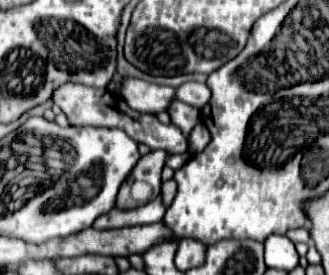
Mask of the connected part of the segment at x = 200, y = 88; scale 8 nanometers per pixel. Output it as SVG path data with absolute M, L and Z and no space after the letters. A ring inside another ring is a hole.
M188 81L178 87L178 101L184 101L188 105L194 105L202 109L210 99L210 87L206 83L194 83Z

